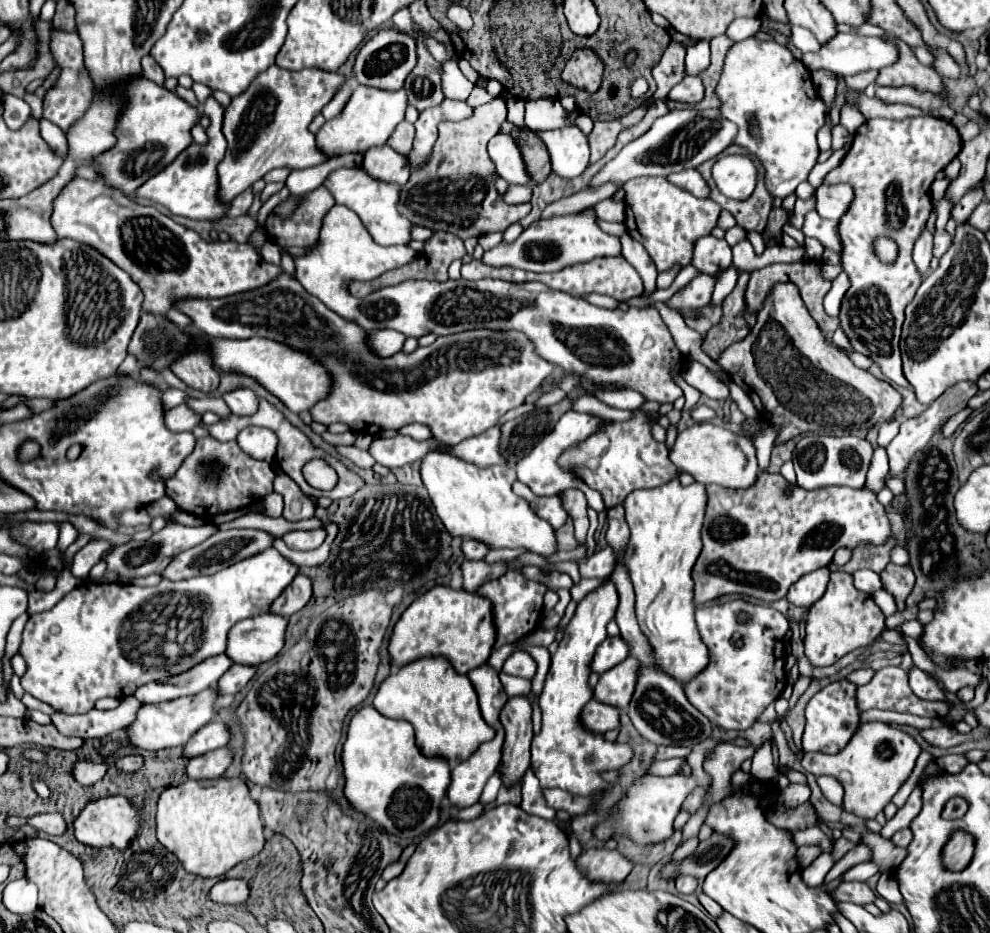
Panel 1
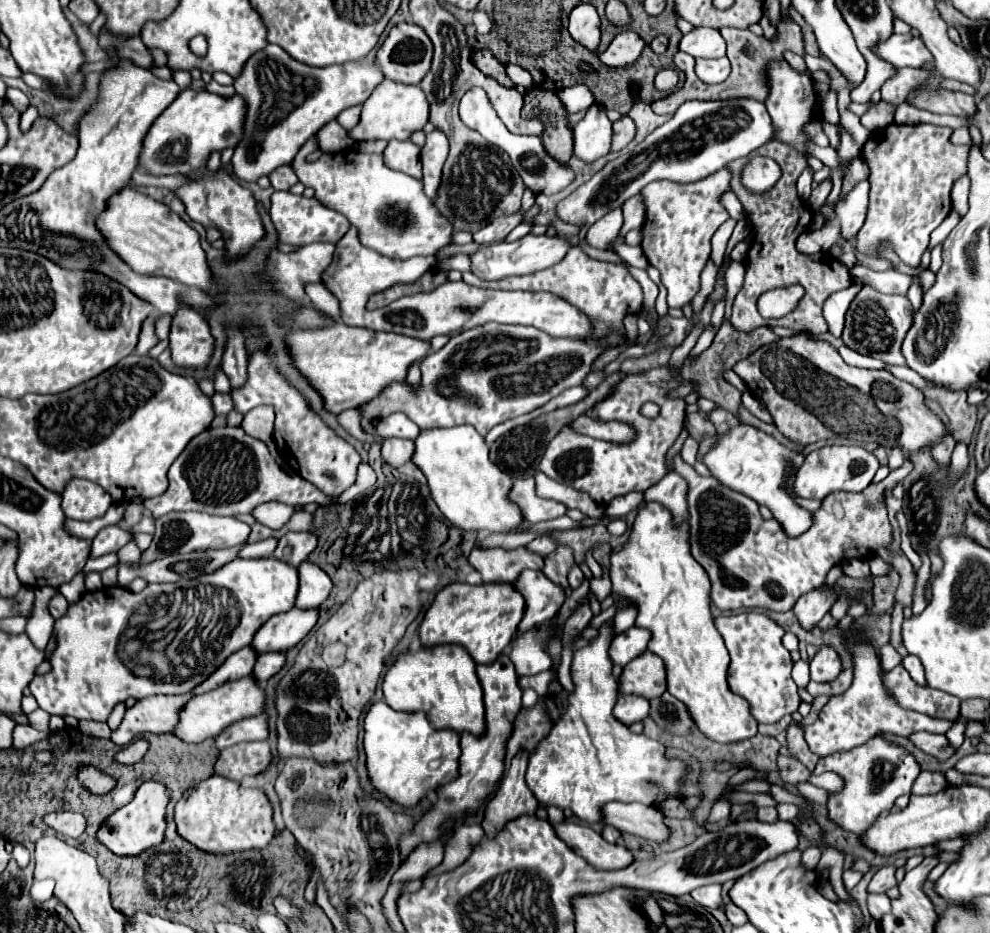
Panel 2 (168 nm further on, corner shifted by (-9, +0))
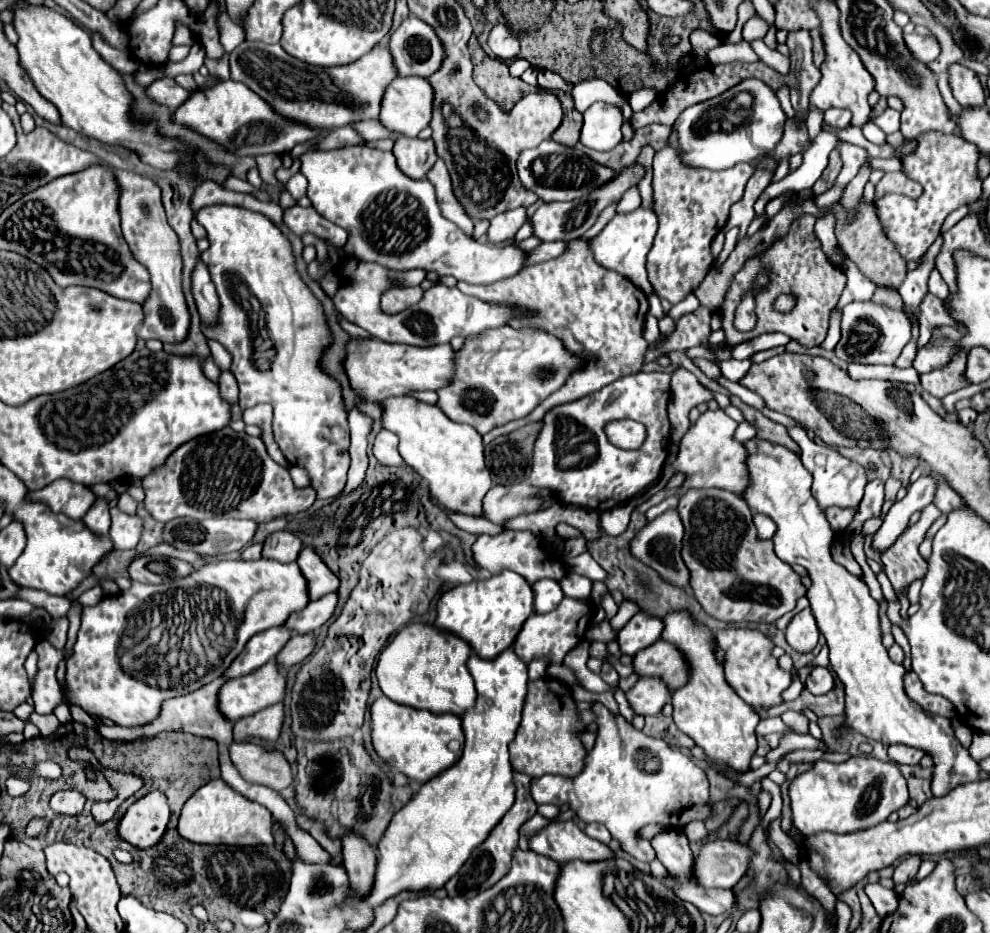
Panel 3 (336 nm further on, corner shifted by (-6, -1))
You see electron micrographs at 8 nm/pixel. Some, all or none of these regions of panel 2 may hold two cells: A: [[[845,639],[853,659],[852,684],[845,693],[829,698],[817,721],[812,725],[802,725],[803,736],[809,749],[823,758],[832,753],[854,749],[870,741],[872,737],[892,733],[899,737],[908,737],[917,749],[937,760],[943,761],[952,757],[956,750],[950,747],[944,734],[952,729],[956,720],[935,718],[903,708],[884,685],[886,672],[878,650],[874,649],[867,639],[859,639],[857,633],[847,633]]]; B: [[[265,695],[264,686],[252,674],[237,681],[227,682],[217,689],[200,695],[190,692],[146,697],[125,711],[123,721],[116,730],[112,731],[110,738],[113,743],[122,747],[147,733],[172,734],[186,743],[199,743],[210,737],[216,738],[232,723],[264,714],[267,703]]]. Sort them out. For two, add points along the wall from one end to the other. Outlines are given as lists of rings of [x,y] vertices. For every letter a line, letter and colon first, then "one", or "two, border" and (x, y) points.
A: two, border (943, 734), (920, 730), (911, 732), (907, 736)
B: two, border (194, 695), (179, 712), (178, 722), (172, 733)

